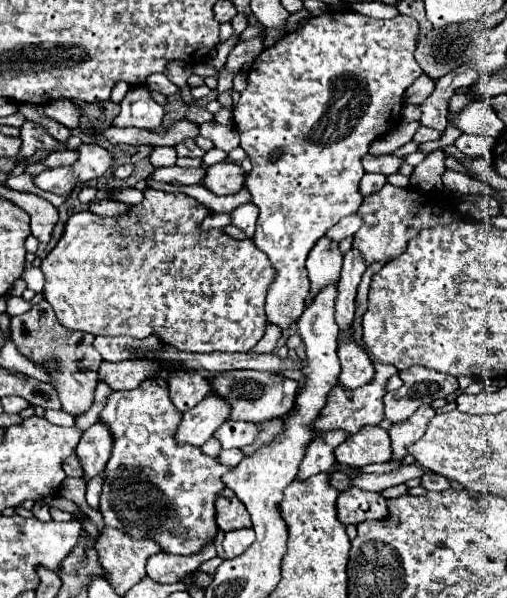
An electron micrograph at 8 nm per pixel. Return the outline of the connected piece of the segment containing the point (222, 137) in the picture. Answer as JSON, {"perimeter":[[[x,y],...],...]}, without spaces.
{"perimeter":[[[205,122],[199,126],[201,136],[207,136],[209,140],[213,140],[215,148],[223,150],[223,152],[231,152],[233,148],[239,146],[239,136],[235,132],[235,126],[223,126],[217,122]]]}

